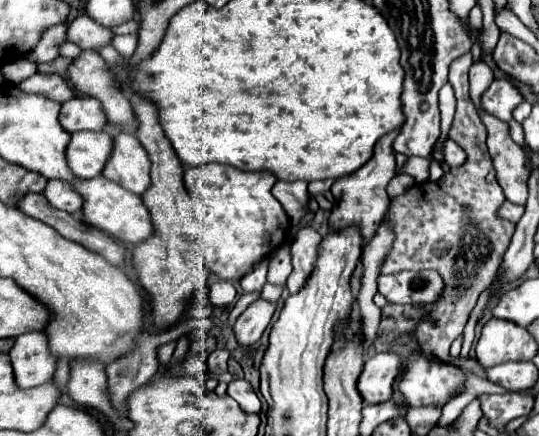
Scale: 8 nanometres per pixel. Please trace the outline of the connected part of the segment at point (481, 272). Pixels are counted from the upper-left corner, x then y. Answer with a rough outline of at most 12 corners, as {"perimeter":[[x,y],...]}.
{"perimeter":[[466,53],[450,65],[448,137],[468,153],[440,181],[396,197],[382,273],[436,269],[414,339],[450,363],[514,223]]}

